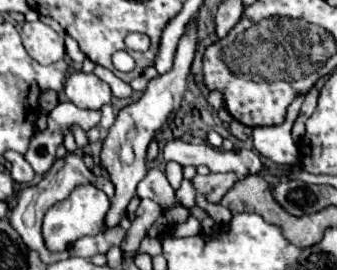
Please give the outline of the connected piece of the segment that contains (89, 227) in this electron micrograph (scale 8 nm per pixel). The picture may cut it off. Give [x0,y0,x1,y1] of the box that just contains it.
[43,185,109,253]

